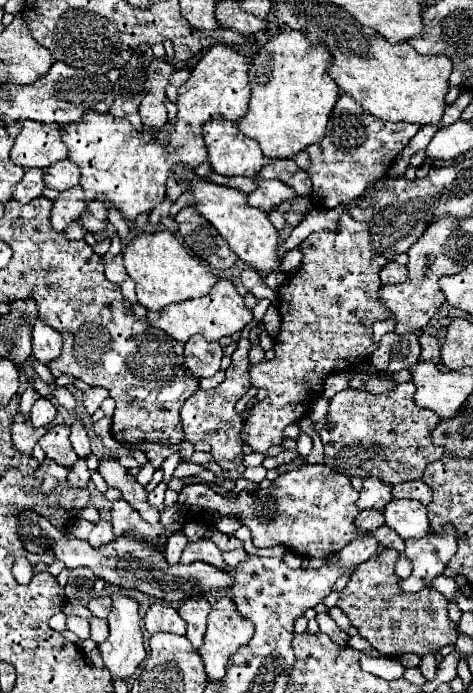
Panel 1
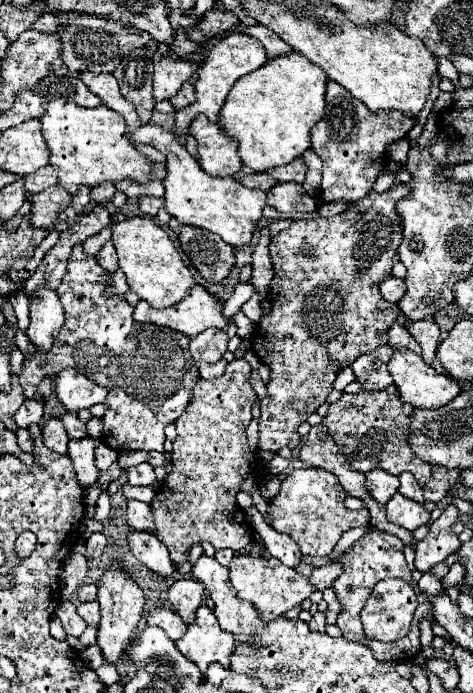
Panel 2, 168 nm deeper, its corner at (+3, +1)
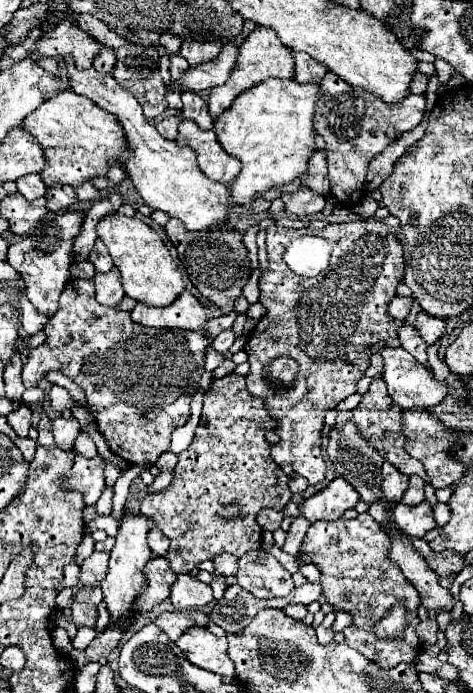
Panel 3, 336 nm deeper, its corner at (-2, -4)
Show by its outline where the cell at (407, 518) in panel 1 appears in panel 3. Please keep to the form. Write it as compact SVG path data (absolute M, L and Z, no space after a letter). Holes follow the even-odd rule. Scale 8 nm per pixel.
M428 501L420 503L416 507L408 507L408 505L398 503L394 507L394 519L406 535L418 537L418 539L422 539L428 531L432 531L436 527L434 513L432 513L432 507Z

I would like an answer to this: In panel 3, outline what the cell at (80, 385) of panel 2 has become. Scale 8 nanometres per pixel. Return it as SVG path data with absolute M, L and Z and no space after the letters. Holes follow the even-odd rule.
M52 385L52 389L50 389L50 401L52 401L52 407L54 407L56 411L64 411L64 409L76 407L76 403L72 401L68 389L58 387L58 385Z

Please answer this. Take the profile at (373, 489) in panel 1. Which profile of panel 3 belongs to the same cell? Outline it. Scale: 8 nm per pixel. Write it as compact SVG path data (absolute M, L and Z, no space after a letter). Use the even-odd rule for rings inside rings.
M384 461L382 465L382 475L384 475L384 481L382 481L382 493L386 495L386 499L398 503L400 497L404 495L404 491L408 489L408 477L404 473L400 473L392 463Z

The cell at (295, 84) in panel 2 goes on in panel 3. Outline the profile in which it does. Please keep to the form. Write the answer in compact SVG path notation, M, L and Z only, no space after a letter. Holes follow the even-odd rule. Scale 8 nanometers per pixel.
M270 79L270 81L264 81L262 85L256 85L254 89L248 89L242 95L238 95L234 99L232 107L214 119L214 133L216 133L222 149L242 163L242 171L230 185L230 197L236 205L248 205L258 197L258 193L268 191L272 187L282 187L282 185L294 181L298 175L306 173L308 159L314 153L312 115L316 109L318 93L320 93L320 85L302 85L298 81Z

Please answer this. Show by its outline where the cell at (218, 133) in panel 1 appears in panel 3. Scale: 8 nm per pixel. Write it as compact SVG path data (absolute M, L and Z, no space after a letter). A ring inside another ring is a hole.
M180 121L176 143L182 147L190 147L198 157L198 167L204 175L224 185L230 185L242 167L234 157L222 151L214 131L202 131L194 121Z

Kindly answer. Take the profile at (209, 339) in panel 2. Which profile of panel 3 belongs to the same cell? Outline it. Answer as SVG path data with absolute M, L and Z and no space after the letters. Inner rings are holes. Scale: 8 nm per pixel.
M228 329L228 331L220 333L220 335L218 335L218 337L212 341L212 347L214 347L216 351L224 353L224 351L228 351L228 349L230 349L230 345L234 343L234 339L236 339L234 331L232 331L232 329Z

